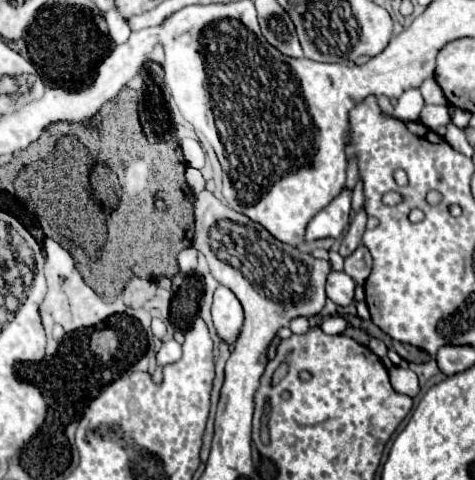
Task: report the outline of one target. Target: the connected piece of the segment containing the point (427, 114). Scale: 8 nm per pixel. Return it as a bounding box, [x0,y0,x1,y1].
[421,105,449,129]

